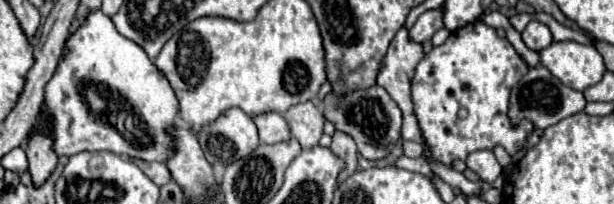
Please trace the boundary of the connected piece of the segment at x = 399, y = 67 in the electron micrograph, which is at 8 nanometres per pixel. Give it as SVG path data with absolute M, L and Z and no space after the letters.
M402 27L396 33L394 41L390 43L390 51L384 59L384 67L378 73L378 85L392 95L392 99L398 103L398 107L404 113L402 139L418 141L424 145L416 117L412 115L412 101L410 101L410 81L422 57L424 57L422 45L412 41L408 35L408 29Z

